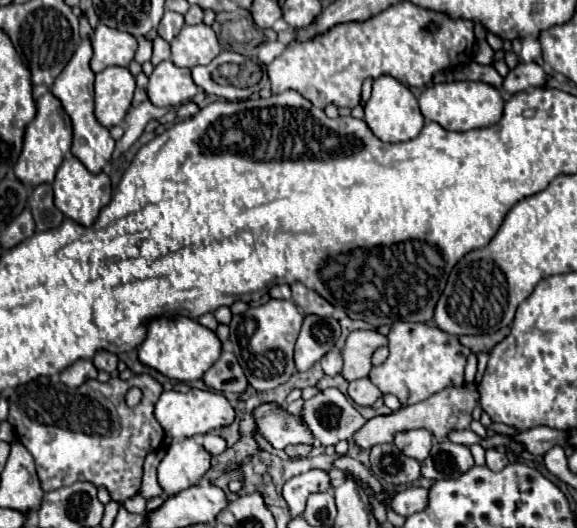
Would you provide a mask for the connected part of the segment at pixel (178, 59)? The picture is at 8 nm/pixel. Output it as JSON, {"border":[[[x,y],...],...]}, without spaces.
{"border":[[[196,24],[180,30],[180,34],[170,42],[172,46],[172,62],[180,68],[194,68],[202,64],[210,64],[220,52],[220,42],[214,30],[206,24]]]}

